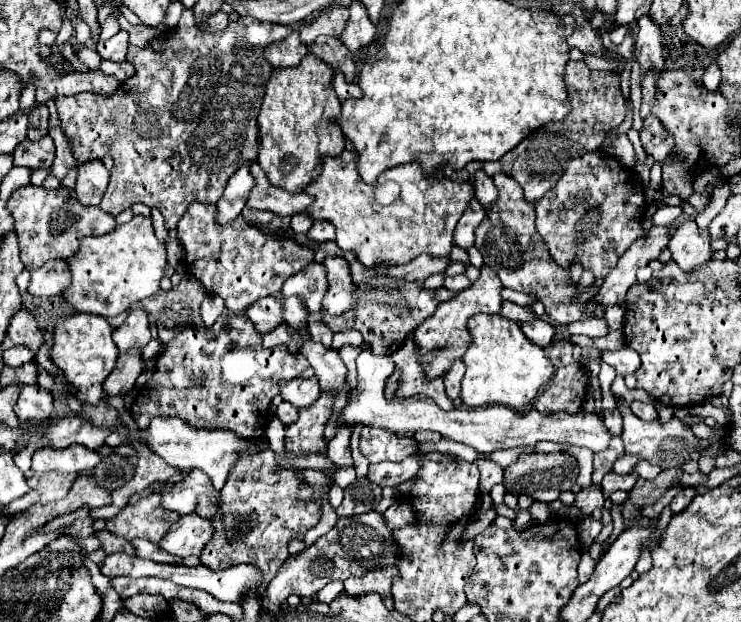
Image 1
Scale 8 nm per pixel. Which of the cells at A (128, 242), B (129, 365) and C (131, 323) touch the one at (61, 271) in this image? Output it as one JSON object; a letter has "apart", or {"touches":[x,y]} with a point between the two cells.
{"A":{"touches":[70,276]},"B":"apart","C":"apart"}

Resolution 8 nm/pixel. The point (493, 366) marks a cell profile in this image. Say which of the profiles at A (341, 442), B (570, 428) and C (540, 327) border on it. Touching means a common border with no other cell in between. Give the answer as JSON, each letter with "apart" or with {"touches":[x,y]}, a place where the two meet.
{"A":"apart","B":{"touches":[502,405]},"C":{"touches":[529,339]}}

